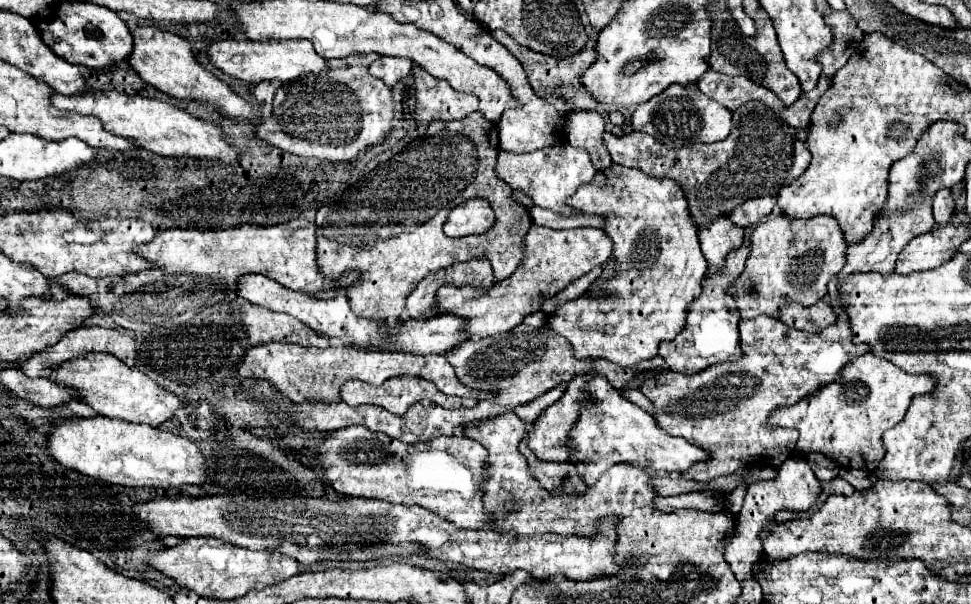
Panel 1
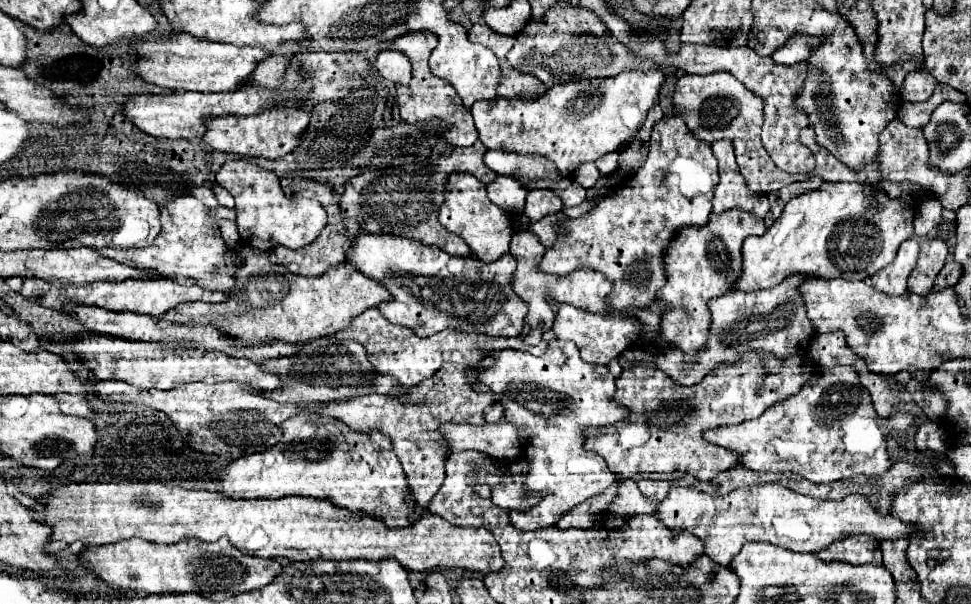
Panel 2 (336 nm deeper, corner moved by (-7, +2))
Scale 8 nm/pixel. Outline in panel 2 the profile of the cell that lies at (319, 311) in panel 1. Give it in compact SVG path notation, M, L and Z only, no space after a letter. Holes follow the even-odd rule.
M179 197L171 201L169 205L161 207L161 223L163 229L159 237L153 241L153 245L143 249L95 249L99 255L105 255L117 263L125 263L135 269L155 271L157 277L175 281L179 285L201 285L207 289L217 289L223 293L229 293L235 285L233 273L235 273L235 251L227 247L223 241L217 221L209 217L209 211L203 209L203 203L195 197ZM213 269L217 273L213 273Z

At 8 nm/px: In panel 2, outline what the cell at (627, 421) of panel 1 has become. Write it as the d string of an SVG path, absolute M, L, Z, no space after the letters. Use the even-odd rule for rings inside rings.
M553 339L541 357L513 349L493 351L495 363L485 367L481 361L467 367L467 383L475 391L499 395L503 421L517 425L521 445L527 451L529 475L527 491L549 491L549 495L531 511L511 511L511 525L521 531L553 527L575 505L607 489L615 475L605 467L599 455L583 451L583 429L603 427L627 417L627 409L613 403L615 377L605 365L591 365L579 357L573 343Z

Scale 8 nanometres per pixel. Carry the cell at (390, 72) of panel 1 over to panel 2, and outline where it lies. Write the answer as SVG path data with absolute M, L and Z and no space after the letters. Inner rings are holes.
M383 49L377 55L377 71L383 79L393 83L409 83L411 81L411 63L407 55L397 49Z

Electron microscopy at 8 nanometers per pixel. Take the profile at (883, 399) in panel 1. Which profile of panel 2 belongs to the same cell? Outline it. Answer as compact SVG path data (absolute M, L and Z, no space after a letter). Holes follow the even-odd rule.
M819 367L811 375L811 379L801 387L799 393L775 403L761 417L743 421L733 427L707 429L703 431L703 439L741 455L741 467L745 469L775 471L775 473L793 471L813 483L833 483L857 473L883 475L891 467L891 461L887 455L887 443L885 443L889 431L903 433L913 423L915 419L907 413L899 413L891 419L881 419L873 409L869 391L859 385L859 377L855 375L855 371L851 371L851 367L831 367L831 369Z

